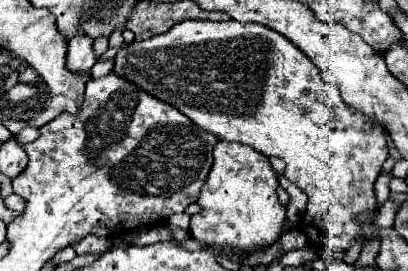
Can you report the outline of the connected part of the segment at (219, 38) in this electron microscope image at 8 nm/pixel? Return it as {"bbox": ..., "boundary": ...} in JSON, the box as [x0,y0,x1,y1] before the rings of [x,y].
{"bbox":[113,20,387,250],"boundary":[[[183,20],[165,34],[123,46],[113,62],[113,72],[117,76],[129,80],[157,100],[171,104],[191,118],[195,126],[221,140],[241,142],[265,156],[279,156],[285,160],[285,176],[309,196],[303,230],[315,248],[349,250],[351,240],[359,234],[357,214],[375,212],[373,184],[387,158],[383,126],[351,110],[351,106],[341,100],[339,88],[323,82],[319,68],[283,34],[261,24],[243,24],[237,20]]]}

